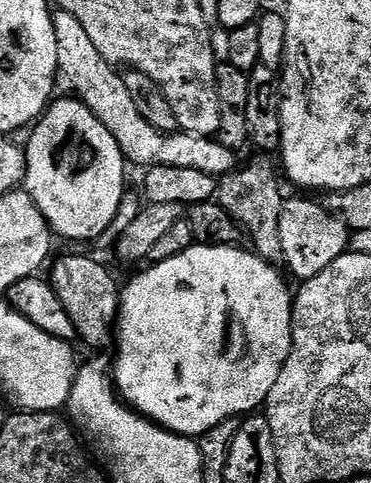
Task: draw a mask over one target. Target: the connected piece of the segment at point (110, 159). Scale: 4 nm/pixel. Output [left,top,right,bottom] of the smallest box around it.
[24,97,128,242]

